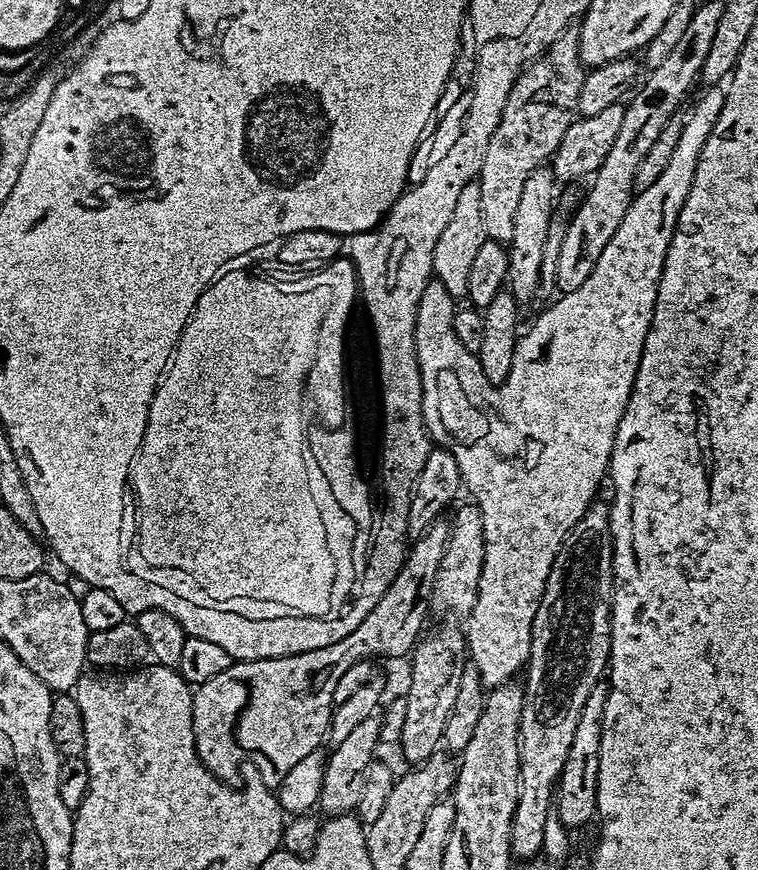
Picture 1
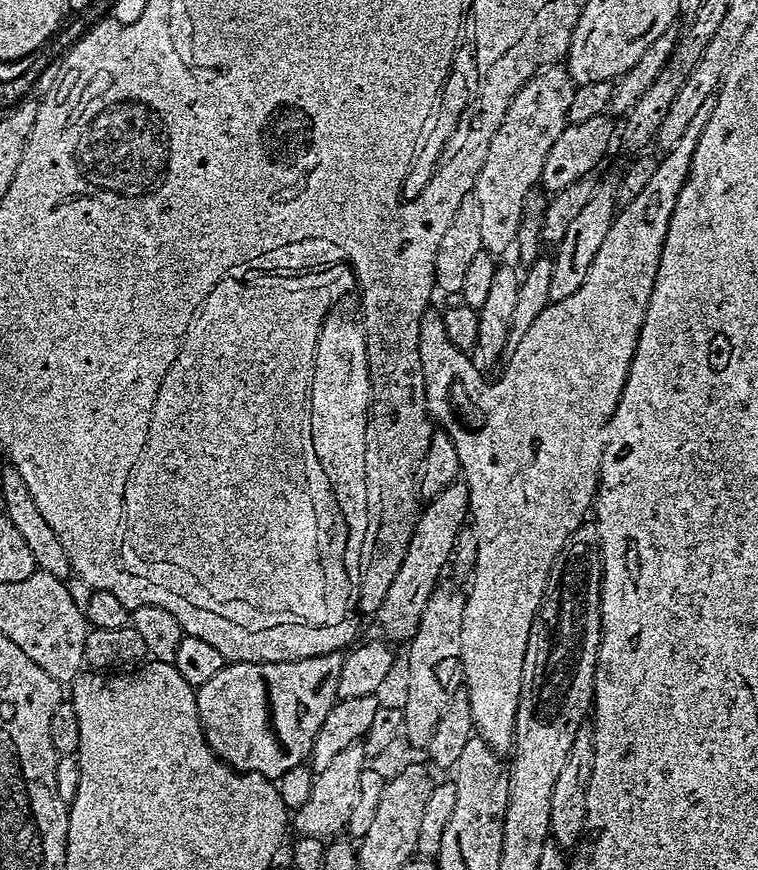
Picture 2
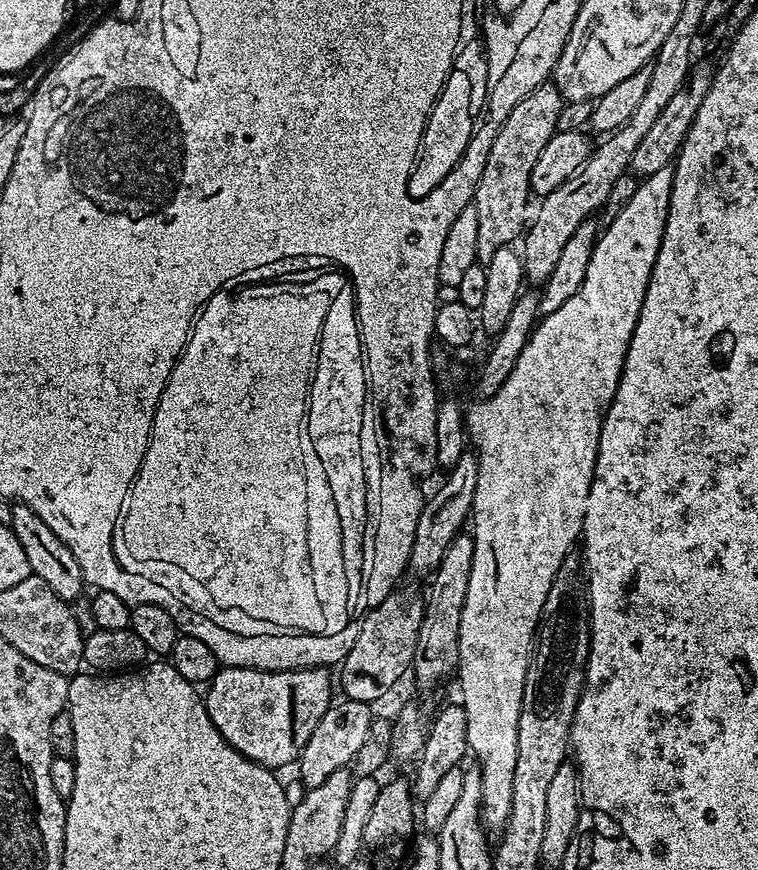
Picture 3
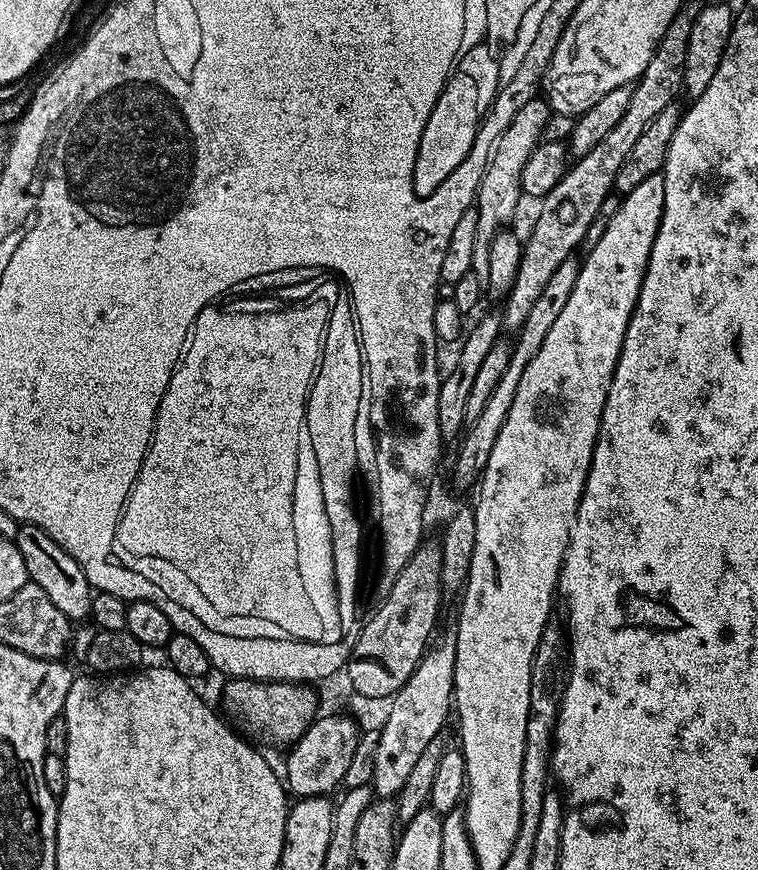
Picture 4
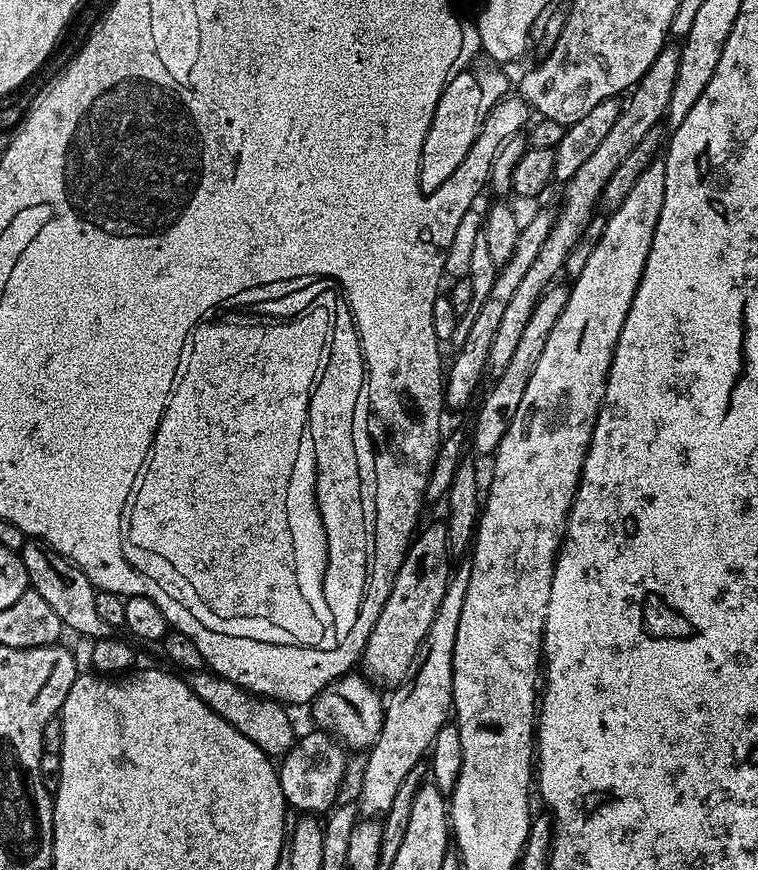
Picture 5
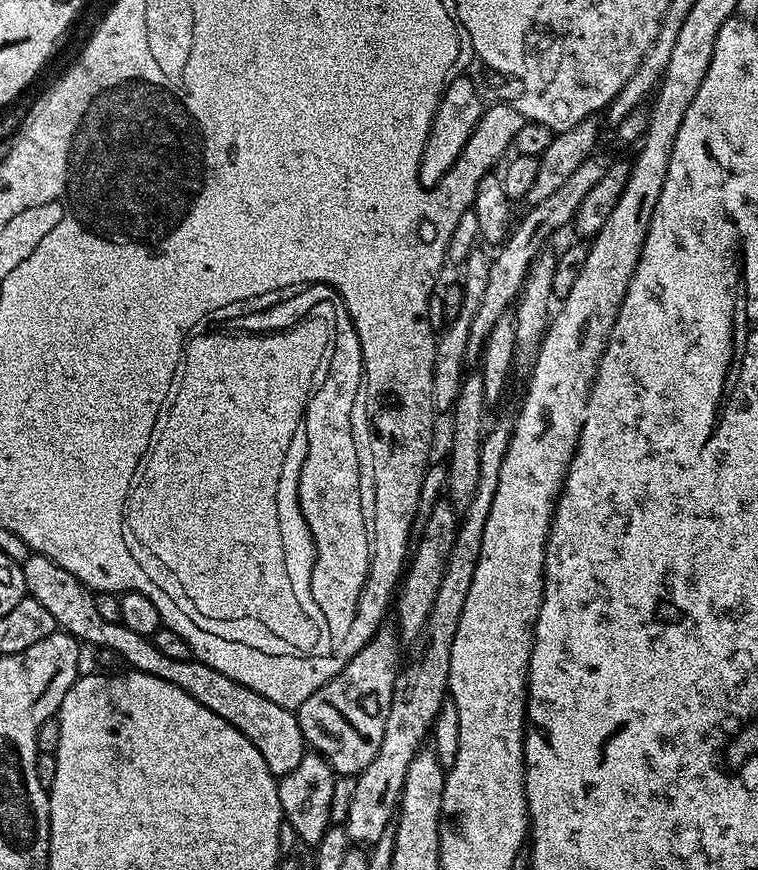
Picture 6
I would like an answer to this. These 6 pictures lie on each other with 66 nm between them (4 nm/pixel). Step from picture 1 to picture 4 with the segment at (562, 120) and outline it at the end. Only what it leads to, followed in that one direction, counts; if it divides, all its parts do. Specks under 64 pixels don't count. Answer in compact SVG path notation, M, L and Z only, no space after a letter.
M533 98L530 102L526 102L526 106L522 106L522 110L518 110L518 114L514 114L510 126L506 126L506 130L502 130L502 134L496 139L496 146L482 174L482 182L478 186L474 205L480 217L474 239L471 271L481 282L487 281L490 274L490 242L494 242L496 235L511 225L508 223L515 218L516 211L520 208L522 170L525 169L530 154L534 154L534 150L542 142L543 128L547 124L549 115L548 101L543 98Z

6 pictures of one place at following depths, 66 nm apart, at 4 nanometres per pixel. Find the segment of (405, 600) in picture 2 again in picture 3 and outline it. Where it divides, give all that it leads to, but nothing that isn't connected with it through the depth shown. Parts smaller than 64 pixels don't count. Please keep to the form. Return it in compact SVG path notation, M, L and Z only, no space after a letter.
M465 450L458 462L452 468L447 469L446 476L448 476L448 480L441 482L440 489L433 496L429 495L425 499L424 509L418 518L418 530L414 530L414 542L408 559L408 568L416 571L420 576L425 575L424 577L435 572L438 562L442 562L442 554L446 554L446 549L450 547L450 542L454 542L456 535L469 523L474 502L474 490L478 486L478 462L475 451Z

